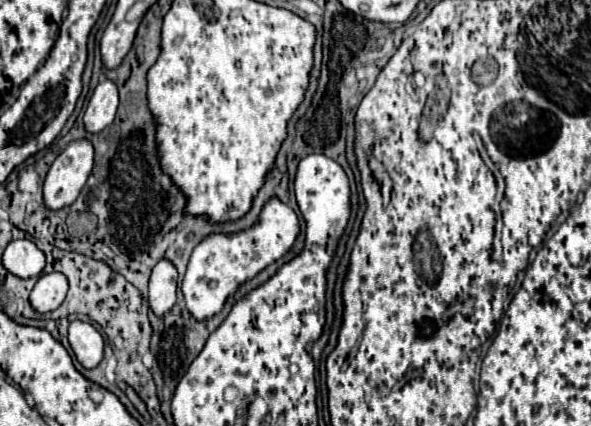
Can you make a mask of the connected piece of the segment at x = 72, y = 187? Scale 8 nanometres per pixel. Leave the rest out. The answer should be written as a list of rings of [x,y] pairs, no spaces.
[[[87,139],[73,141],[53,161],[43,183],[43,201],[51,211],[69,207],[81,193],[93,167],[93,145]]]

